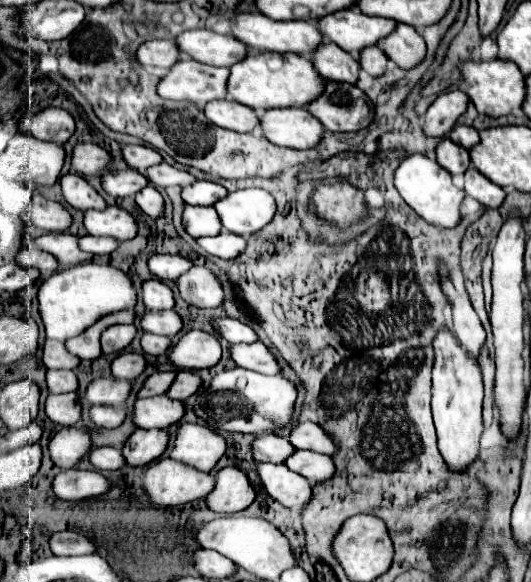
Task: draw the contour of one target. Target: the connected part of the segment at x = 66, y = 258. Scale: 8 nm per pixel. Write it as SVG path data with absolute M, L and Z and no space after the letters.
M44 233L36 239L30 235L26 239L26 245L36 245L38 249L52 253L60 263L60 269L74 267L78 263L94 259L92 253L86 253L78 247L78 237L74 237L70 233Z

